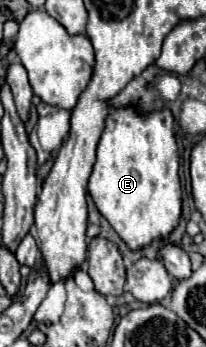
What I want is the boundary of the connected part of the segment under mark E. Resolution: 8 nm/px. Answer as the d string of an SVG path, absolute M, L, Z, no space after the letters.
M114 109L106 117L88 193L130 251L168 239L178 227L182 189L178 179L178 145L170 109L140 117L136 109Z

